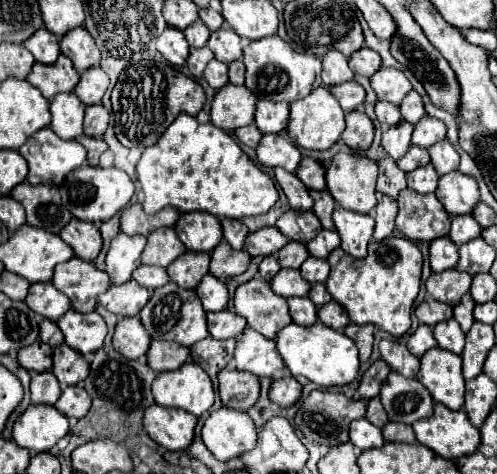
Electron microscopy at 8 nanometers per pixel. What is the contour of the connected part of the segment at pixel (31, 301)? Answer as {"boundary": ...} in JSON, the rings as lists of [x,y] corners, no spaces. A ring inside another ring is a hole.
{"boundary":[[[51,282],[31,284],[25,302],[33,308],[33,312],[37,312],[53,322],[71,308],[71,302],[67,300],[67,296],[63,292],[59,292]]]}

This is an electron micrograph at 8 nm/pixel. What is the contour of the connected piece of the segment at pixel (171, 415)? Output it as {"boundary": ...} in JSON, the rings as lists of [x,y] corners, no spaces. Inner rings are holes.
{"boundary":[[[151,404],[143,416],[143,428],[159,446],[167,450],[185,450],[193,442],[197,418],[181,408]]]}

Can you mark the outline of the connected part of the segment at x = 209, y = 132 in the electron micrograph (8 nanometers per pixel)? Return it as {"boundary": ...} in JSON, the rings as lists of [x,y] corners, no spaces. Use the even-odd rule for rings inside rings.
{"boundary":[[[179,114],[175,122],[163,132],[157,144],[143,150],[143,156],[137,164],[137,180],[145,192],[143,210],[147,214],[157,214],[165,206],[173,206],[179,212],[209,212],[215,218],[235,218],[241,220],[245,216],[265,214],[277,202],[275,182],[259,170],[249,156],[239,148],[239,144],[221,128],[211,122],[199,124],[193,116]]]}

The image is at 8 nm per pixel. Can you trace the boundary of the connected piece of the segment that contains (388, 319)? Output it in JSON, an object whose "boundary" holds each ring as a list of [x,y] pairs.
{"boundary":[[[389,236],[381,242],[371,240],[369,254],[363,260],[353,260],[341,248],[335,248],[327,262],[331,264],[331,274],[325,280],[327,292],[347,310],[351,322],[375,324],[395,338],[409,330],[411,306],[419,292],[423,262],[423,254],[413,242],[397,236]]]}

